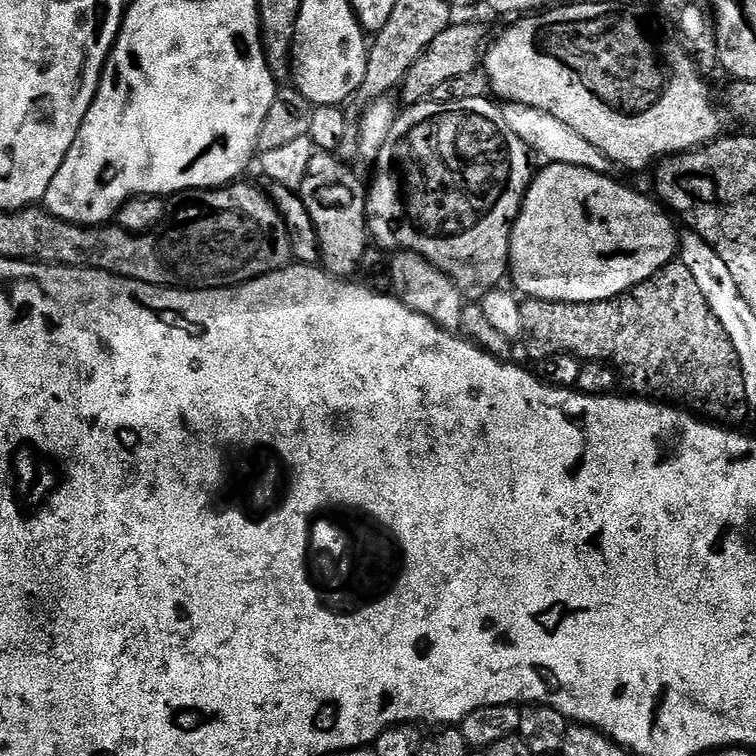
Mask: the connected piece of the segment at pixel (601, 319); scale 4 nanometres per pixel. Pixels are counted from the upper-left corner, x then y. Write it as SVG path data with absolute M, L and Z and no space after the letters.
M678 262L667 264L662 271L654 273L650 279L642 282L638 287L609 300L599 300L593 304L567 304L566 302L556 302L555 300L528 298L521 303L520 310L522 312L520 340L522 345L524 344L525 350L532 355L532 358L565 352L571 356L578 357L581 362L590 360L607 362L615 368L619 383L623 387L625 384L626 387L633 388L636 391L633 393L637 397L653 402L669 402L668 400L673 400L676 404L685 404L686 407L693 408L696 411L693 413L699 414L705 421L715 422L720 426L740 426L740 423L750 415L748 399L746 398L746 386L742 382L742 370L738 362L738 354L734 350L730 338L726 338L726 330L722 330L722 322L718 322L718 318L714 318L714 310L710 310L710 306L706 306L706 298L702 298L702 289L698 286L698 282L694 282L694 277L690 274L690 270L686 270L686 266L682 266Z

